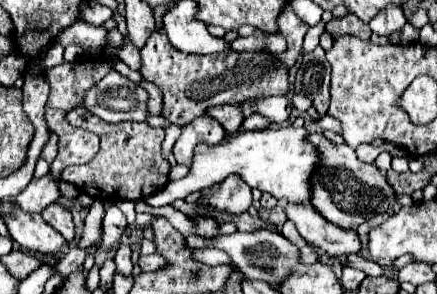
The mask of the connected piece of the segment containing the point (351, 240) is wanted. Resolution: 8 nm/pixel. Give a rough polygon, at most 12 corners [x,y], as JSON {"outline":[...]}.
{"outline":[[288,204],[288,219],[332,257],[360,251],[354,229],[336,227],[312,205]]}

